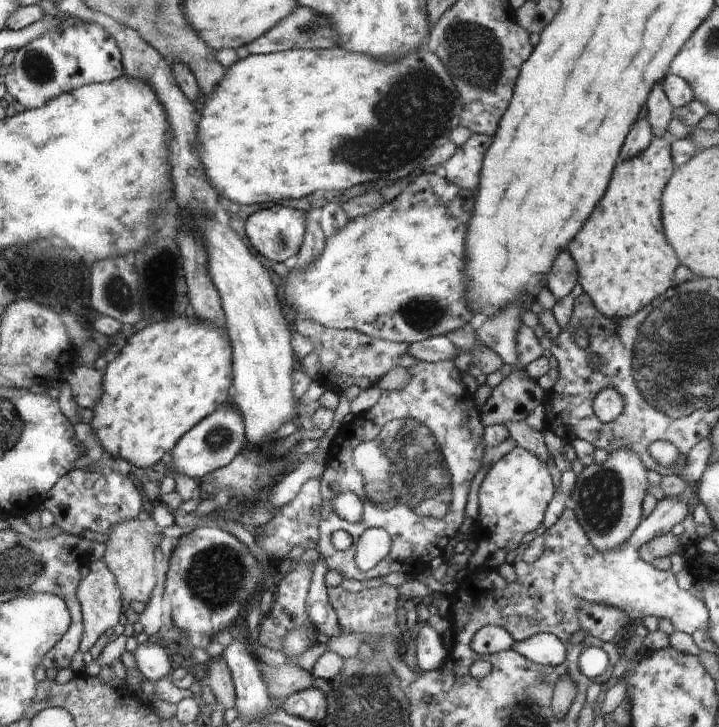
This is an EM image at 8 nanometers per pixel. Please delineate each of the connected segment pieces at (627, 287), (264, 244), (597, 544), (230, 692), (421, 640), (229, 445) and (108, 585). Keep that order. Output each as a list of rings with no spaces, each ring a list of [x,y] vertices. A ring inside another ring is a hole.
[[[653,137],[644,153],[620,161],[617,165],[618,170],[613,170],[614,182],[609,182],[610,194],[601,198],[602,202],[597,204],[598,210],[593,210],[594,214],[590,215],[590,222],[582,225],[582,234],[578,234],[578,238],[573,238],[574,242],[567,246],[577,266],[577,283],[606,318],[615,319],[632,317],[666,293],[672,286],[674,270],[681,263],[674,254],[673,246],[668,244],[660,222],[660,196],[675,169],[670,138]]]
[[[281,205],[254,212],[245,223],[248,240],[264,258],[272,262],[284,262],[300,252],[303,240],[306,238],[307,216],[308,213],[304,211]]]
[[[618,449],[602,464],[594,462],[578,474],[570,494],[573,511],[597,551],[617,551],[641,524],[649,484],[647,471],[642,456],[628,449]]]
[[[218,656],[208,664],[207,683],[217,698],[218,707],[231,709],[236,705],[236,686],[227,662]]]
[[[431,625],[421,627],[416,644],[418,671],[439,669],[449,655],[449,651],[443,646],[442,636]]]
[[[233,405],[214,410],[202,422],[193,426],[172,450],[172,466],[177,473],[200,480],[208,473],[225,467],[243,448],[248,446],[242,415]]]
[[[104,559],[91,561],[88,575],[77,586],[76,598],[81,606],[83,633],[79,642],[80,652],[88,652],[90,647],[108,628],[114,628],[124,613],[126,604],[117,585],[114,573],[106,566]]]

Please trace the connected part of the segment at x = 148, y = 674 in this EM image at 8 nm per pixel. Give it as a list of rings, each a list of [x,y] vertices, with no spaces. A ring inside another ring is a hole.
[[[151,640],[138,645],[133,655],[146,680],[151,680],[155,684],[164,676],[170,676],[170,672],[172,672],[171,658],[166,656],[166,653],[164,648],[160,648],[158,643],[153,643]]]

